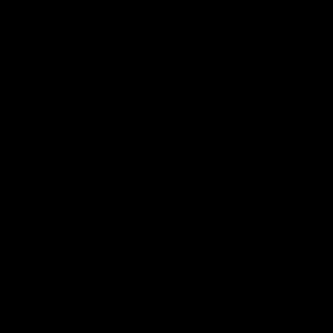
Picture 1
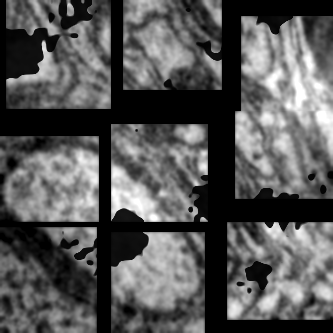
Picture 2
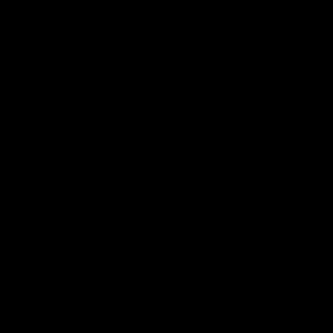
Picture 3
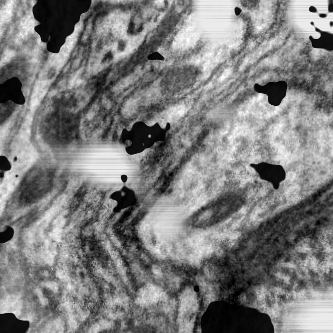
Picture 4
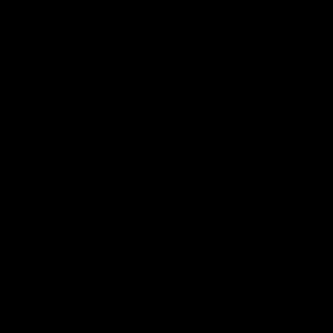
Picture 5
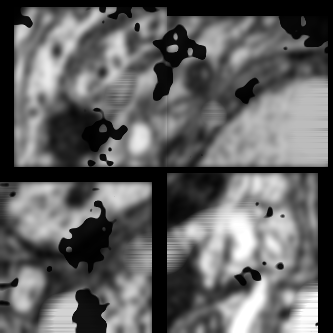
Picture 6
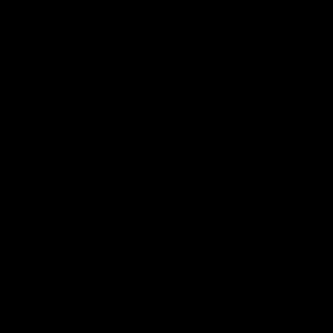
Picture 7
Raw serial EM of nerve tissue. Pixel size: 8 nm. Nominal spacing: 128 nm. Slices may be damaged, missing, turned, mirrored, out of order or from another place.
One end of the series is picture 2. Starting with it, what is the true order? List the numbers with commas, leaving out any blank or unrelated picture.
2, 4, 6

